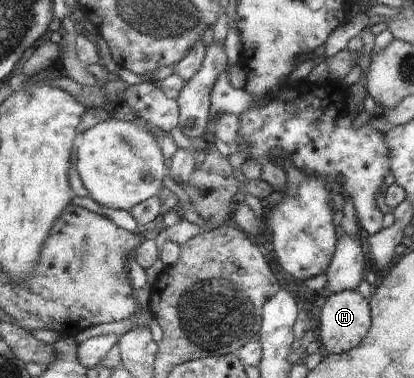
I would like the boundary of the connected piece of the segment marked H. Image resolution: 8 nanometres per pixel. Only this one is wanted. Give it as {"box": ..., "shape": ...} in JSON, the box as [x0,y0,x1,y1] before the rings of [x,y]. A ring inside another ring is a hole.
{"box":[320,290,374,355],"shape":[[[348,290],[337,294],[324,294],[321,300],[322,313],[320,315],[320,336],[322,343],[333,355],[345,354],[361,346],[371,327],[374,326],[374,315],[371,301],[359,290]]]}

